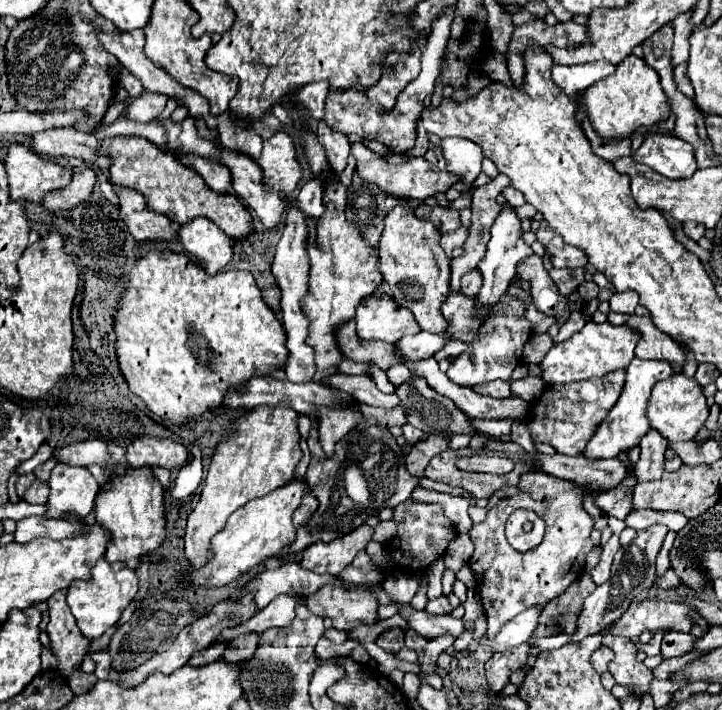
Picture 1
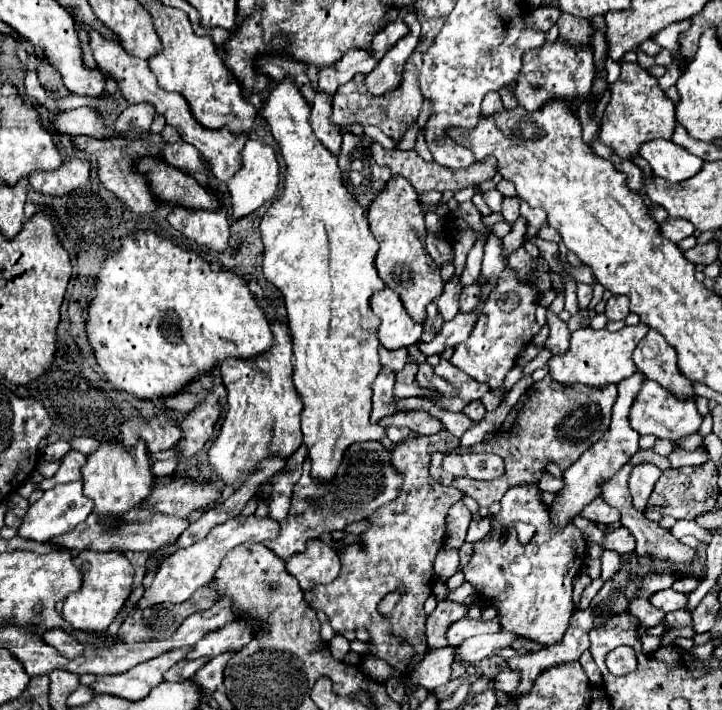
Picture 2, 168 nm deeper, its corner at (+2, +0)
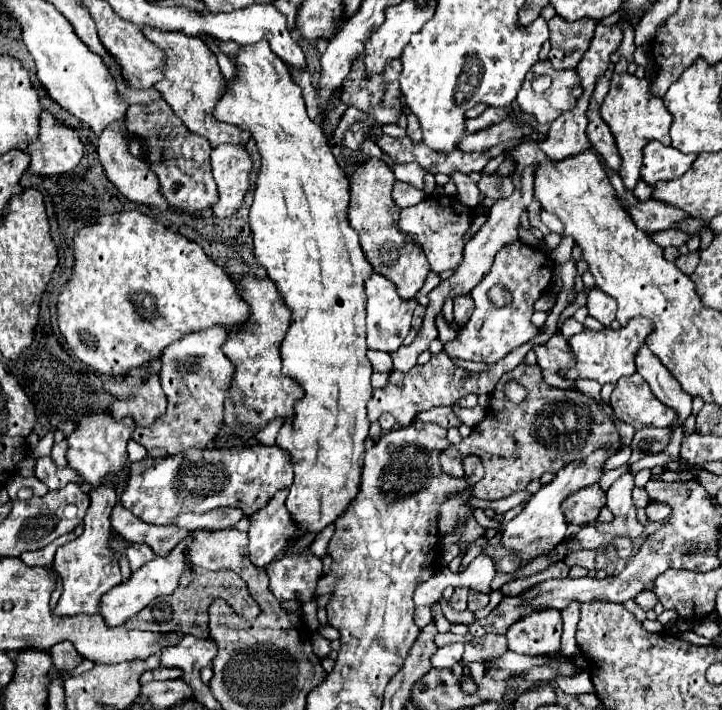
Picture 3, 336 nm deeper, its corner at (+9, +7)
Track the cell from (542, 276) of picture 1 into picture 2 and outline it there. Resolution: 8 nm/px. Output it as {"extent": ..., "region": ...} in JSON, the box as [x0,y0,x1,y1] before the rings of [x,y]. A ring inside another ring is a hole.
{"extent":[546,310,570,356],"region":[[[548,310],[548,326],[550,326],[550,336],[546,340],[546,348],[556,356],[556,354],[564,354],[568,350],[570,344],[570,330],[566,326],[566,322],[562,322],[554,312]]]}

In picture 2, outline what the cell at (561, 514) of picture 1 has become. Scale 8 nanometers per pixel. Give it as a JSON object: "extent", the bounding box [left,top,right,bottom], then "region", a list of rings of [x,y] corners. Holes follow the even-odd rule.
{"extent":[462,486,586,646],"region":[[[538,486],[510,488],[500,500],[502,510],[496,514],[494,530],[474,544],[474,554],[468,566],[462,568],[462,574],[486,604],[498,606],[502,630],[542,646],[552,646],[560,644],[574,612],[572,582],[584,564],[586,540],[574,524],[560,530],[550,520],[548,506],[542,504],[540,496],[542,492]],[[516,520],[536,526],[536,536],[530,544],[519,543],[516,533],[509,533],[505,542],[501,542],[500,524]]]}

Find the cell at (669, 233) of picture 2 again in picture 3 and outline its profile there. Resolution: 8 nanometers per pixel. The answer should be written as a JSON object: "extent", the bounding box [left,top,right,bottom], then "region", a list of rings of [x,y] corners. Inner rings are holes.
{"extent":[621,199,689,233],"region":[[[655,199],[637,203],[633,207],[627,205],[625,201],[621,201],[621,205],[631,213],[635,225],[645,233],[657,233],[657,231],[673,229],[689,217],[685,211],[671,207],[671,205],[665,205],[661,201],[655,201]]]}

